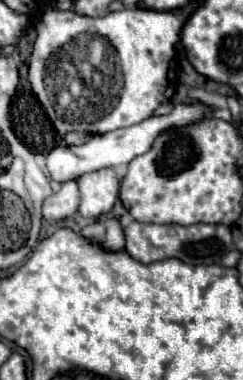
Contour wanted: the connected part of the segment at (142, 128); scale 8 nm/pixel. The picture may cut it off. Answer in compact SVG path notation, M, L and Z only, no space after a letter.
M195 103L195 105L177 105L165 117L149 117L149 119L145 119L145 121L133 125L133 127L109 131L109 133L103 133L103 135L93 135L83 145L57 145L57 147L53 147L47 153L47 171L49 171L49 177L53 181L57 181L57 183L65 183L65 181L75 181L81 175L91 173L91 171L99 171L99 169L105 169L105 167L127 165L133 157L143 155L145 151L149 151L149 147L153 145L153 139L157 139L157 135L161 135L165 129L201 121L205 117L205 113L207 113L207 109L201 103Z

